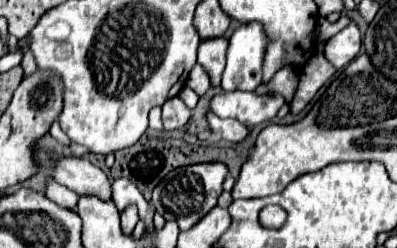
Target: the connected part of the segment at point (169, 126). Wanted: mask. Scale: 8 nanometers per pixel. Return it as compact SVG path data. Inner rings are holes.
M171 98L163 104L163 128L165 130L175 130L187 124L191 116L191 110L179 100L179 98Z

